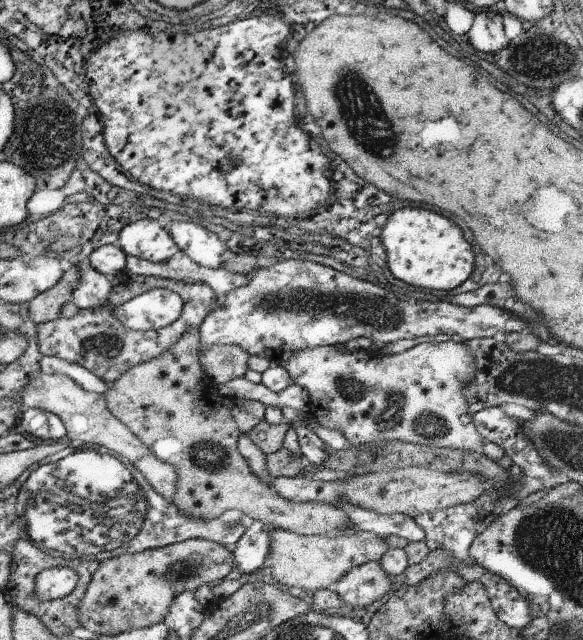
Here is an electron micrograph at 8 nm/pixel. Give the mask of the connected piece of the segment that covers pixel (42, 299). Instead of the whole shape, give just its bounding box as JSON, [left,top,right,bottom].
[28,265,80,320]

